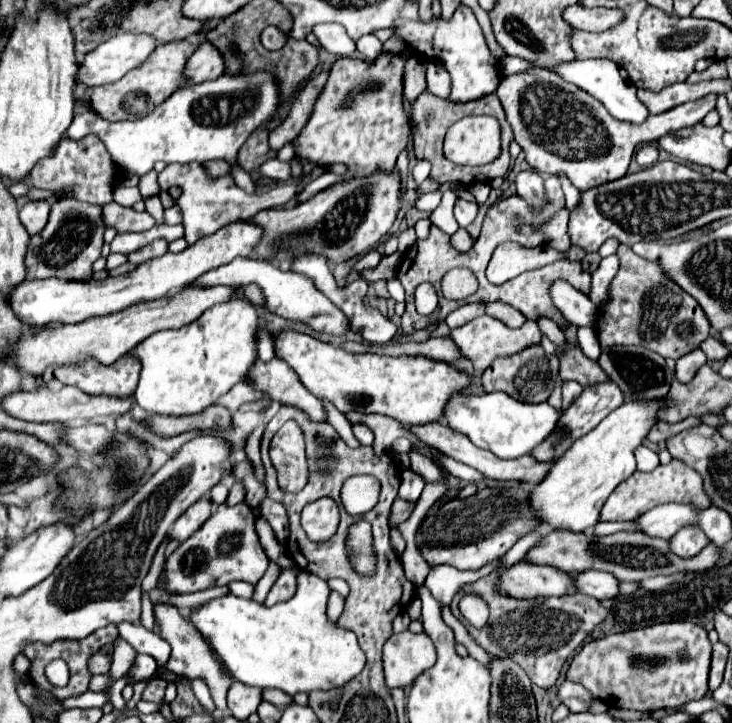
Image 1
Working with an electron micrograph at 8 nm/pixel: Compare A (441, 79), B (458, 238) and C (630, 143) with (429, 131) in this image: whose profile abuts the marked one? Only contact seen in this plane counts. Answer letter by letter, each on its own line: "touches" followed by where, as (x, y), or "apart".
A: touches (436, 94)
B: apart
C: touches (504, 114)

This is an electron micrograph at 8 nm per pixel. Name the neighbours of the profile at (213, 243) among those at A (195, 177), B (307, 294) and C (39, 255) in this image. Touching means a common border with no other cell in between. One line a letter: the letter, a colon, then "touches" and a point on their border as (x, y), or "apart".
A: touches (219, 228)
B: touches (222, 265)
C: touches (58, 278)

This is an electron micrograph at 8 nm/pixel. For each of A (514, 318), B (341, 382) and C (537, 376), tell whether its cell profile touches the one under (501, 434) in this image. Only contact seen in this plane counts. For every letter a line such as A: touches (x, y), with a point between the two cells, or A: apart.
A: apart
B: touches (448, 402)
C: touches (514, 398)

